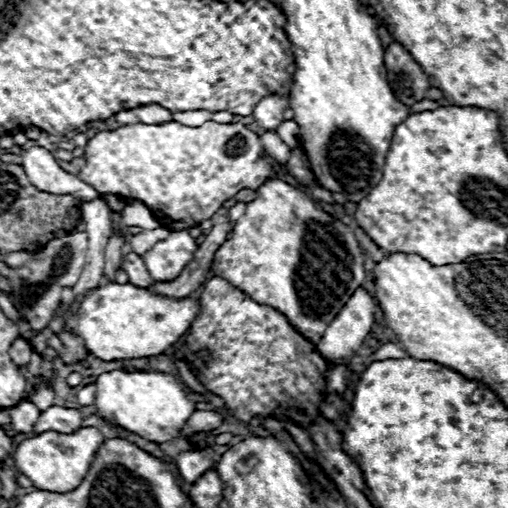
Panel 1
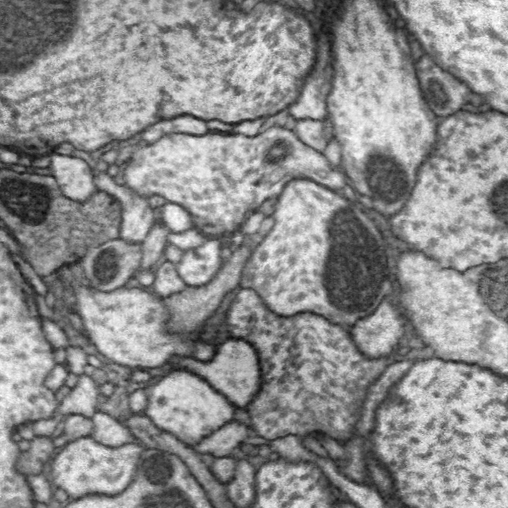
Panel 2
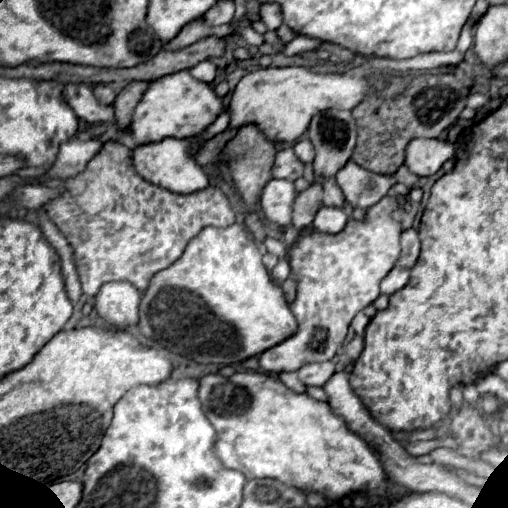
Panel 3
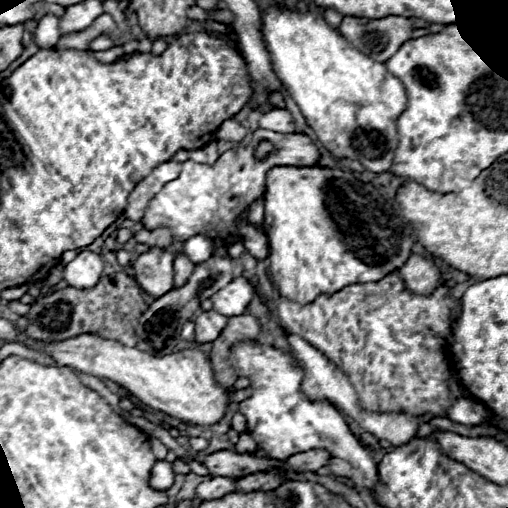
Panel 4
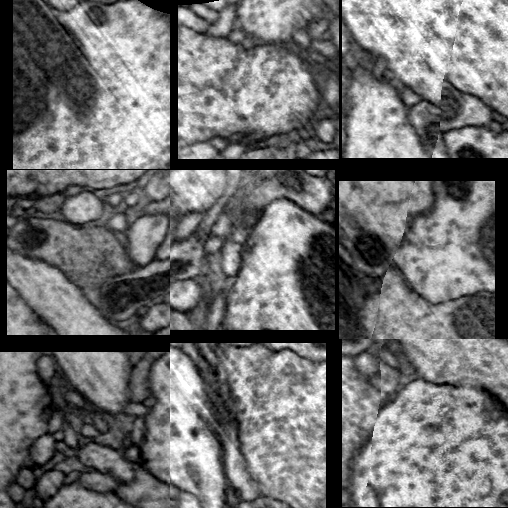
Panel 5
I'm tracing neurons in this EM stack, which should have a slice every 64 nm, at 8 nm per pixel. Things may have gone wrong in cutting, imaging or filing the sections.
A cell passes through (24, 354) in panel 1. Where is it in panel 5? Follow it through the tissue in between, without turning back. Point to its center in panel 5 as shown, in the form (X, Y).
(41, 453)

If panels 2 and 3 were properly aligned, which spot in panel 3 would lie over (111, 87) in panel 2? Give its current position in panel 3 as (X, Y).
(472, 239)

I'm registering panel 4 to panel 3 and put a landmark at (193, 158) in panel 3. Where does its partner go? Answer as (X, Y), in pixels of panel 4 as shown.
(292, 374)

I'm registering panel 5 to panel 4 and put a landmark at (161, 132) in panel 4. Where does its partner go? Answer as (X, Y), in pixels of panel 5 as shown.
(210, 117)

